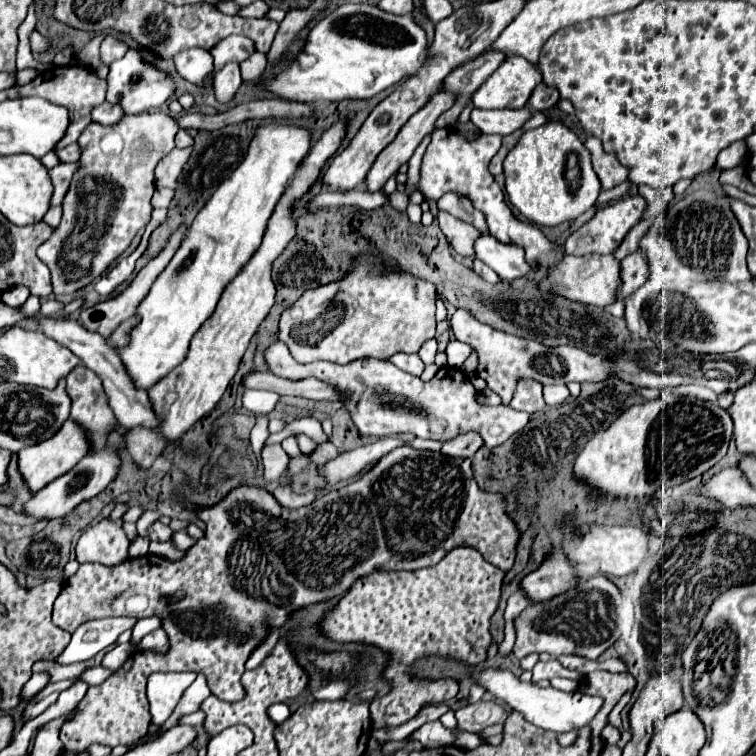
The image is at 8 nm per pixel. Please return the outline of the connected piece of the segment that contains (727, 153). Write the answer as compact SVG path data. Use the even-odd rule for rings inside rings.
M739 140L723 149L716 161L720 169L732 169L739 166L747 153L747 146L744 140Z

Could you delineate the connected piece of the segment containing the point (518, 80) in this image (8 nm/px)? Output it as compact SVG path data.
M508 56L474 92L472 102L476 108L524 108L540 82L540 70L532 62Z

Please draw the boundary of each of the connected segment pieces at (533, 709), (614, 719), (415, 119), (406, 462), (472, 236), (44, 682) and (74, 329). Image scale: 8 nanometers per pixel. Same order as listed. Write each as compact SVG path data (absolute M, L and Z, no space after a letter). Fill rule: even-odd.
M508 670L478 672L476 682L482 684L488 692L492 692L502 702L510 704L512 710L522 712L528 722L532 722L532 724L536 724L544 730L552 730L552 732L568 732L568 730L578 730L578 728L586 726L598 714L598 710L604 704L604 700L600 696L582 694L578 690L562 692L562 690L556 690L556 688L540 688L536 684L524 684Z
M630 692L628 694L624 694L624 698L616 704L616 708L610 712L610 716L608 716L608 722L612 724L612 726L616 726L616 728L622 728L622 722L620 722L620 712L622 712L622 708L628 704L628 700L630 700Z
M436 92L436 94L428 100L428 104L426 104L422 110L418 110L418 112L416 112L416 114L400 128L398 136L390 142L390 146L386 146L386 148L380 152L380 156L376 158L374 166L370 168L370 172L368 172L368 176L366 176L366 188L368 188L370 192L380 190L380 188L386 184L386 180L388 180L402 164L406 164L406 162L410 160L410 156L414 154L414 150L416 150L416 146L422 142L422 138L428 136L428 134L432 134L438 116L440 116L442 112L446 112L452 104L454 104L454 94L448 94L448 92Z
M412 446L394 448L356 482L350 482L340 490L330 490L318 496L312 504L296 510L284 508L266 488L250 484L236 486L214 506L198 506L188 500L182 500L182 506L196 512L196 516L208 526L205 535L190 550L186 550L184 558L166 560L162 556L146 554L142 558L128 558L124 564L110 568L100 564L82 564L78 572L62 586L56 598L52 622L66 632L74 632L80 624L106 616L158 616L162 620L162 630L168 634L168 642L172 644L164 654L152 650L134 652L126 664L118 668L106 682L100 686L90 686L82 702L76 706L74 716L60 728L60 740L66 750L82 752L90 744L132 746L144 738L150 728L146 682L152 672L204 672L208 688L214 696L236 702L246 694L244 686L240 684L244 662L248 660L250 652L266 638L268 624L282 626L298 608L340 598L354 580L374 570L418 570L432 566L456 546L472 546L480 550L490 564L508 572L514 564L516 546L522 536L516 522L506 512L506 496L482 490L472 476L470 460L444 458L440 452L416 450ZM416 506L424 506L424 514L416 514ZM188 572L200 572L208 576L188 576ZM178 590L184 592L184 598L180 600L174 598Z
M438 210L438 222L448 238L448 242L454 246L454 250L462 256L474 256L474 240L480 236L480 232L474 226L468 226L466 222L460 222L458 218L452 218L450 214L444 214L444 210Z
M36 672L36 674L32 674L32 678L24 684L24 690L20 694L22 702L30 700L34 694L38 694L44 686L48 686L48 682L50 682L50 674L48 672Z
M28 296L26 302L22 306L16 308L18 312L22 312L26 318L32 318L38 322L38 328L50 336L52 340L56 340L58 344L70 348L90 370L94 370L96 374L100 374L100 380L104 384L104 392L110 400L110 408L114 410L120 426L124 428L132 428L132 426L146 426L146 428L154 428L158 418L152 414L152 404L148 400L148 392L146 390L136 390L132 386L130 376L126 374L116 350L112 350L112 346L108 346L106 338L102 338L96 332L86 330L84 326L78 324L78 320L74 318L52 318L52 316L42 316L40 314L40 298L36 296Z

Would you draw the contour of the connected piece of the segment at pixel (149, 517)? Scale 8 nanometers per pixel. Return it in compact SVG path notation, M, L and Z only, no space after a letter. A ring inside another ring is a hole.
M144 512L144 514L138 518L138 522L136 522L138 534L140 534L140 536L146 536L146 528L148 528L154 520L158 520L158 518L160 518L158 512Z

